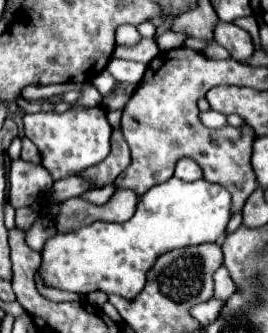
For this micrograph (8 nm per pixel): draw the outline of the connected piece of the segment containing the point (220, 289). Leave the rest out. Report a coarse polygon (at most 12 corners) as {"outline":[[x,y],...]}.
{"outline":[[225,266],[215,272],[215,296],[227,300],[237,292]]}

